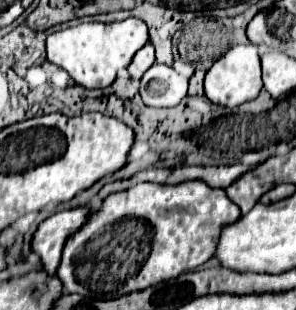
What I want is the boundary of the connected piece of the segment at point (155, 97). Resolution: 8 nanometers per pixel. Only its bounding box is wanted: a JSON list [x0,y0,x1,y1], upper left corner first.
[140,63,188,107]

